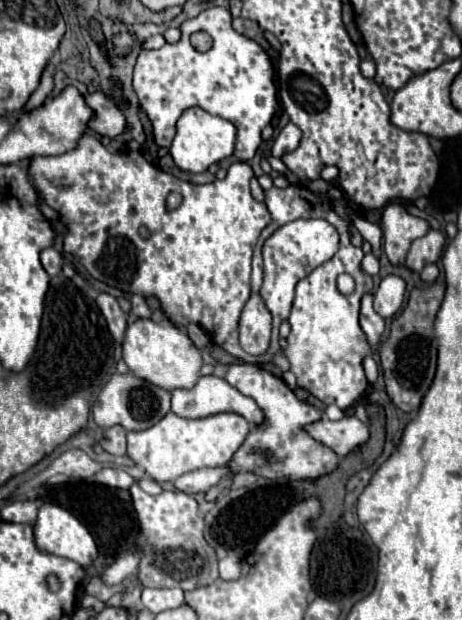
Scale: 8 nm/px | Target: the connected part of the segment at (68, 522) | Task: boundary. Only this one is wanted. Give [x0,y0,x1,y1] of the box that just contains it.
[33,502,97,568]

